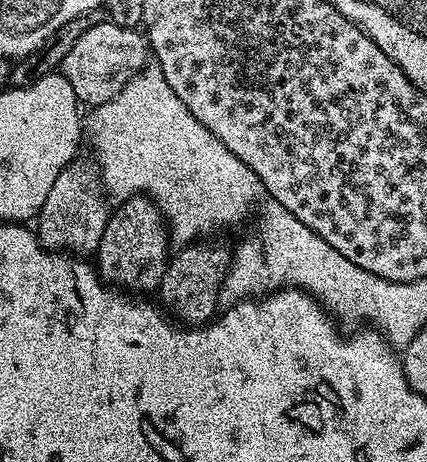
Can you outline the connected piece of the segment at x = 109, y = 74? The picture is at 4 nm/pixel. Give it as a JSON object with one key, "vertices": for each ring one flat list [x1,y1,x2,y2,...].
{"vertices":[[103,22,94,24,87,32,82,32,74,40,74,45,62,56,60,75,80,102,91,100,97,106,113,98,123,81,134,79,143,71,142,63,148,56,148,40,141,31,121,28,118,24]]}

